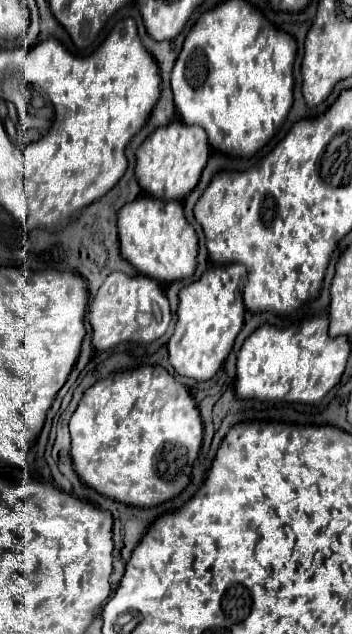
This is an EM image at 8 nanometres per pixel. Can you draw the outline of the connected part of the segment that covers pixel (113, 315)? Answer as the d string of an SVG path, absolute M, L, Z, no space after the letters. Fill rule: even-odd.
M113 271L105 283L101 285L101 289L97 291L97 295L91 299L89 303L89 323L93 327L93 347L97 351L107 351L117 343L125 343L125 341L139 341L139 343L151 343L157 337L161 337L167 331L167 325L171 321L171 311L169 311L169 301L165 297L165 291L161 289L159 281L147 277L147 275L127 275L121 271ZM153 303L159 305L161 311L161 319L153 321L149 327L141 329L135 321L135 317L139 313L151 313Z

